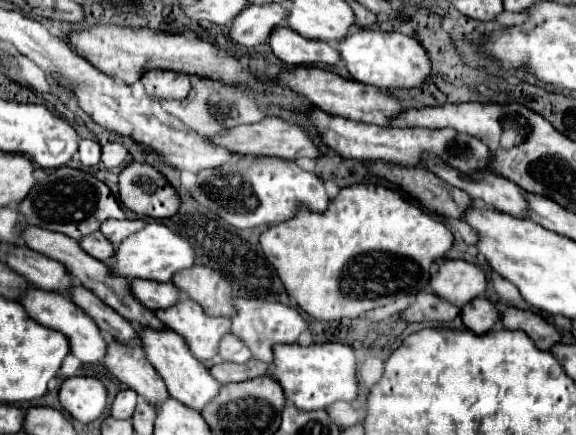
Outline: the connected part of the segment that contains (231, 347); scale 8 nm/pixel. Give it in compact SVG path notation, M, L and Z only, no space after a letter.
M225 334L223 342L219 342L219 358L227 360L227 362L243 364L243 362L251 360L251 352L239 338L235 338L233 334Z

